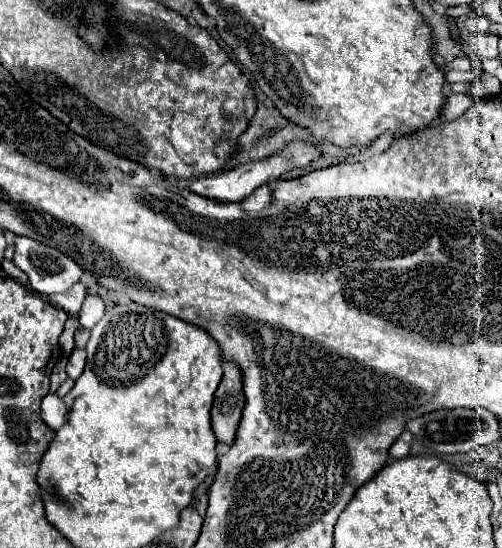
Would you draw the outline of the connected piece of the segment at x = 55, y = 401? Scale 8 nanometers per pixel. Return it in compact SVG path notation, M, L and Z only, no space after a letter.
M47 394L41 404L41 418L51 430L59 430L65 424L67 406L57 394Z

